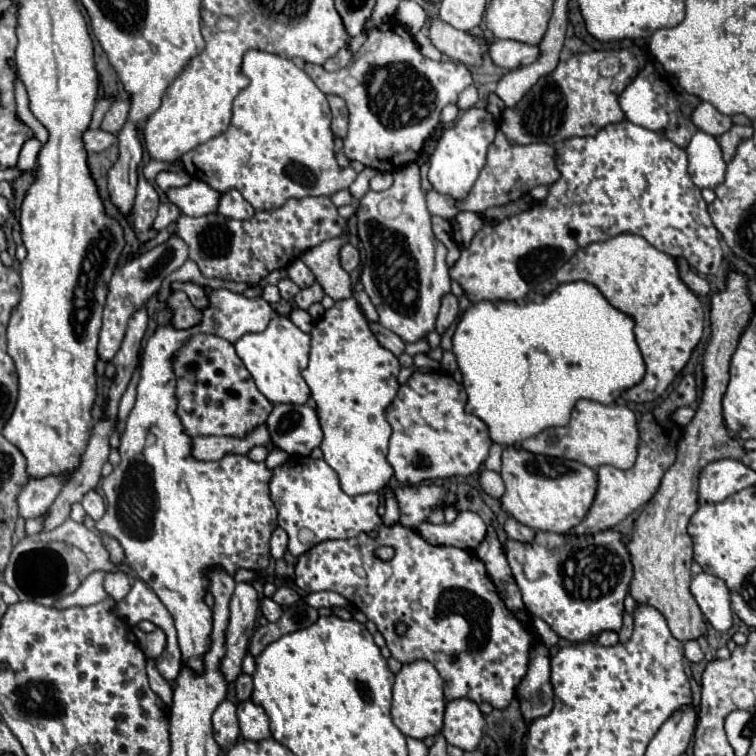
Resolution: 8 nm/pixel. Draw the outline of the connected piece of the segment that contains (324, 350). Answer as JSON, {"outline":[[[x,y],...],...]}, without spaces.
{"outline":[[[354,297],[336,301],[336,305],[318,319],[310,337],[312,349],[304,379],[316,403],[324,433],[320,445],[324,461],[338,473],[344,493],[362,495],[382,491],[392,477],[392,467],[386,461],[392,427],[386,421],[384,409],[392,403],[400,387],[398,357],[378,343]]]}

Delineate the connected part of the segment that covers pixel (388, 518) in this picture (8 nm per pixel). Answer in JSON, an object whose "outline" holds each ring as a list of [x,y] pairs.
{"outline":[[[386,491],[386,513],[382,517],[384,525],[394,525],[398,523],[398,517],[400,517],[400,509],[396,505],[396,499],[392,497],[392,491]]]}

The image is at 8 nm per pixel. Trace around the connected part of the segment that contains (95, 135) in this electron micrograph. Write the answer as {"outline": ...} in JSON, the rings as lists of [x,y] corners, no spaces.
{"outline":[[[84,131],[82,133],[82,143],[84,143],[84,149],[88,155],[94,155],[94,153],[100,153],[104,149],[108,149],[112,143],[116,141],[116,137],[112,133],[106,133],[106,131]]]}

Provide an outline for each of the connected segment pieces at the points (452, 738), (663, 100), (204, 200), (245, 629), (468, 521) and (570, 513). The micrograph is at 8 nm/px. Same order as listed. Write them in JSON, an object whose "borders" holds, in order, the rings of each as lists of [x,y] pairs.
{"borders":[[[[462,697],[446,705],[442,735],[450,745],[462,751],[474,751],[482,739],[482,729],[484,717],[474,701]]],[[[654,57],[648,59],[644,69],[636,75],[636,79],[620,95],[620,107],[626,113],[628,121],[640,127],[664,133],[670,141],[676,141],[676,145],[680,147],[686,147],[692,133],[696,131],[694,123],[690,121],[690,115],[698,103],[700,99],[680,89],[676,81],[662,69],[662,65]]],[[[192,179],[192,181],[190,181],[188,185],[184,185],[184,187],[170,187],[170,189],[166,191],[166,197],[168,197],[168,201],[174,203],[184,215],[200,217],[200,215],[208,215],[208,213],[216,211],[220,193],[214,191],[212,187],[208,187],[204,181]]],[[[238,583],[230,601],[230,621],[226,627],[226,655],[220,661],[220,673],[226,683],[234,683],[242,673],[242,659],[248,653],[248,641],[256,625],[258,595],[250,583]]],[[[460,511],[452,523],[432,525],[424,521],[418,533],[432,545],[454,545],[460,549],[474,551],[486,535],[486,523],[472,511]]],[[[518,445],[504,449],[500,475],[506,485],[506,493],[500,499],[502,509],[530,529],[554,533],[568,533],[572,527],[584,521],[594,503],[598,487],[598,475],[592,467],[586,467],[578,461],[534,455]]]]}

